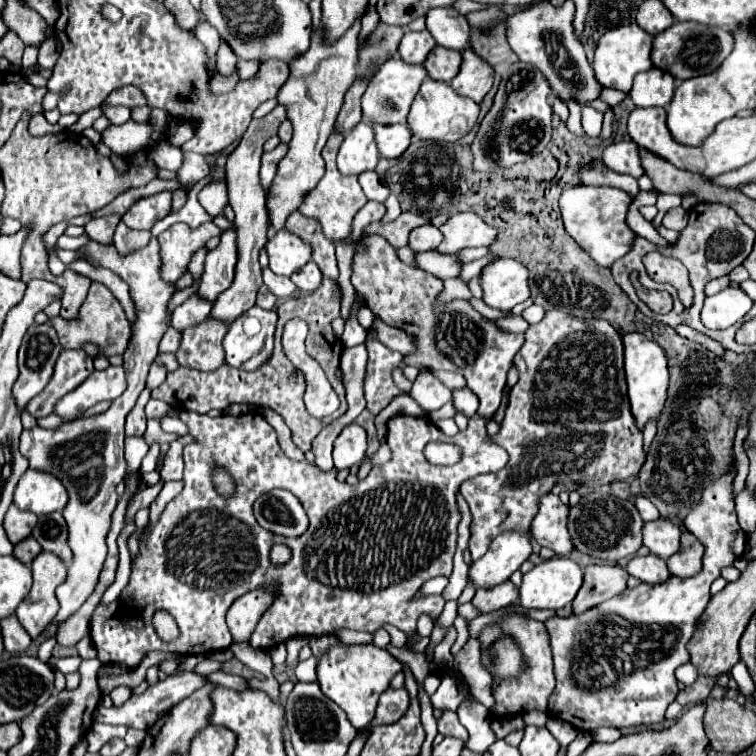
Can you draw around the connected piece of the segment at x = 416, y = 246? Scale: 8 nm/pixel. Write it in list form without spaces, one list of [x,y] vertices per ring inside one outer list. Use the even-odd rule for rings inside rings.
[[[431,222],[429,224],[423,224],[423,226],[417,226],[415,230],[411,230],[409,234],[409,246],[417,252],[425,252],[425,250],[435,250],[443,240],[443,234],[437,226],[433,226]]]

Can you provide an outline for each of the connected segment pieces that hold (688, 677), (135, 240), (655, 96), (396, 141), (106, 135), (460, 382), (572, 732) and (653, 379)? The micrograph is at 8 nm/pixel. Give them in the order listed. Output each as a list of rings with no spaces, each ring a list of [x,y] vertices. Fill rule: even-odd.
[[[685,662],[685,666],[681,666],[679,670],[675,670],[675,676],[677,676],[677,680],[679,682],[683,682],[683,684],[693,684],[695,682],[695,678],[697,678],[697,670],[695,670],[695,666],[691,664],[691,662]]]
[[[119,222],[117,232],[113,236],[113,244],[119,250],[119,254],[127,254],[145,246],[149,238],[151,238],[149,230],[131,230],[129,226],[123,226],[123,222]]]
[[[659,68],[639,72],[629,92],[635,106],[641,108],[649,108],[649,106],[665,108],[671,102],[673,94],[675,94],[675,78]]]
[[[373,124],[375,142],[379,146],[381,156],[385,158],[399,158],[411,144],[411,130],[403,124]]]
[[[127,120],[119,126],[109,126],[101,132],[101,142],[113,150],[115,156],[129,156],[137,152],[149,150],[151,126],[139,124],[135,120]]]
[[[433,371],[433,374],[452,391],[467,386],[465,379],[459,373]]]
[[[549,716],[549,720],[547,720],[547,730],[553,734],[553,738],[555,738],[563,748],[567,748],[567,746],[577,738],[575,726],[571,726],[569,722],[563,722],[561,718]]]
[[[639,332],[625,334],[623,346],[625,346],[625,374],[627,374],[627,386],[629,386],[631,412],[637,420],[637,426],[643,428],[643,424],[649,418],[657,418],[659,412],[663,410],[663,404],[667,398],[667,386],[669,386],[667,358],[659,344],[651,342],[645,334],[639,334]]]

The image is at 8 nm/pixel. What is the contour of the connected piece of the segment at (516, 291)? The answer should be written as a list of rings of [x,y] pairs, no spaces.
[[[495,258],[481,272],[483,300],[497,310],[511,310],[515,304],[529,298],[527,268],[511,258]]]

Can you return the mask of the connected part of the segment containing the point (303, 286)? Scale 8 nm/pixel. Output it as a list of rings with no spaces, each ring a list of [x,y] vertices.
[[[309,262],[309,264],[305,264],[299,272],[295,272],[295,274],[291,276],[291,280],[297,284],[299,290],[303,290],[303,292],[313,292],[315,288],[321,286],[323,274],[319,274],[319,266],[315,266],[315,262]]]

